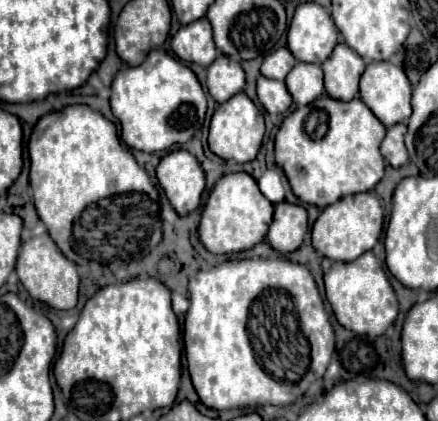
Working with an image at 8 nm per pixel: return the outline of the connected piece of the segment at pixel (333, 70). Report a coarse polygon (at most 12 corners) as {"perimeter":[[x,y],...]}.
{"perimeter":[[344,42],[322,64],[330,98],[358,96],[364,60]]}

